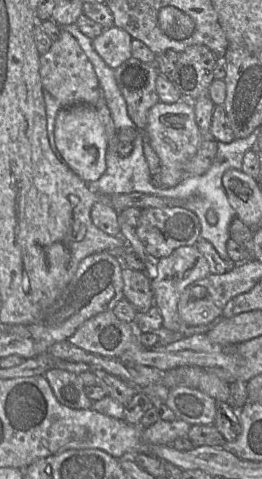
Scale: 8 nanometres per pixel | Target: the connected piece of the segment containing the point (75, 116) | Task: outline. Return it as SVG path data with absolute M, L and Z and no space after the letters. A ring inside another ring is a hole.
M79 104L61 108L55 120L55 147L62 160L85 183L94 182L106 171L108 139L105 127L96 108Z

